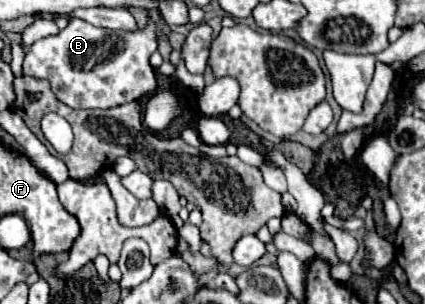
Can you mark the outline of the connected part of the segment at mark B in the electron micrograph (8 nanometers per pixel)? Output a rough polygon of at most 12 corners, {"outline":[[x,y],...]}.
{"outline":[[73,17],[23,71],[73,109],[155,93],[153,23],[135,33]]}

